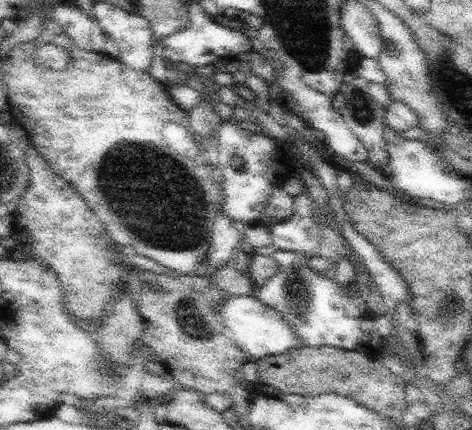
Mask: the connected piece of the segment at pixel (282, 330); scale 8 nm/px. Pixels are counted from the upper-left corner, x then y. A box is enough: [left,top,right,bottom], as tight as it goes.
[214,295,303,360]

